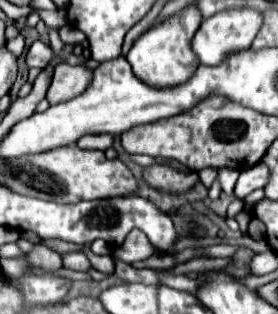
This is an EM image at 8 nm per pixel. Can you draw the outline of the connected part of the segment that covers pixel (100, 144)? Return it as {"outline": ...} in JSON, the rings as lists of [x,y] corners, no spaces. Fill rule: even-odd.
{"outline":[[[99,134],[99,136],[83,136],[79,142],[79,148],[85,150],[107,150],[109,146],[113,146],[113,136],[109,134]]]}

